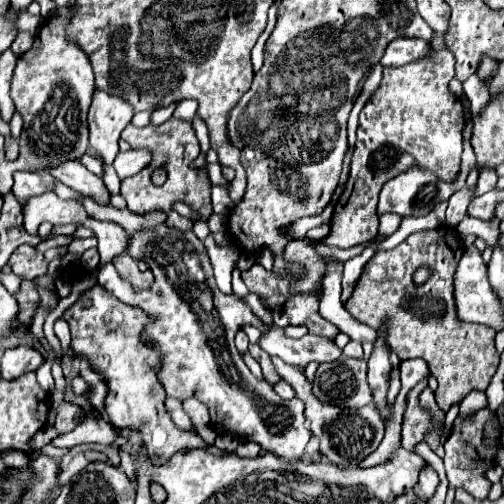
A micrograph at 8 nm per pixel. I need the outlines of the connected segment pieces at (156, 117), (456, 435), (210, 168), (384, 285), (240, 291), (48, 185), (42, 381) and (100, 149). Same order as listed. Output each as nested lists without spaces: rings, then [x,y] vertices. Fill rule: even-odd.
[[[170,104],[168,108],[158,108],[158,110],[154,110],[154,114],[152,114],[152,124],[162,124],[162,122],[166,122],[172,114],[174,114],[174,110],[176,110],[176,106],[178,104]]]
[[[484,408],[484,410],[478,410],[472,418],[468,420],[462,420],[462,418],[456,418],[454,422],[454,428],[444,444],[446,448],[446,458],[444,458],[444,466],[446,466],[446,474],[448,474],[448,480],[450,480],[450,486],[454,488],[464,488],[466,492],[470,492],[476,500],[484,500],[488,496],[488,490],[490,490],[490,482],[484,478],[484,472],[486,468],[492,466],[492,462],[496,460],[496,448],[500,444],[500,440],[496,440],[492,446],[484,446],[482,444],[482,438],[484,438],[484,426],[486,422],[492,418],[494,414]]]
[[[211,163],[205,168],[212,184],[224,186],[228,190],[230,182],[228,182],[222,175],[220,163]]]
[[[442,226],[436,230],[422,230],[410,234],[402,244],[388,252],[378,252],[374,258],[368,262],[364,268],[354,294],[346,302],[346,310],[360,320],[362,324],[368,324],[372,328],[380,328],[384,320],[388,320],[388,344],[396,352],[400,360],[408,358],[422,358],[428,362],[432,376],[438,380],[438,390],[436,390],[436,404],[442,412],[448,412],[454,404],[460,404],[468,392],[472,390],[486,390],[496,368],[500,362],[500,356],[494,348],[494,336],[496,332],[488,326],[480,324],[468,324],[458,320],[456,316],[456,304],[454,304],[454,272],[456,264],[460,262],[460,256],[464,254],[464,242],[458,234],[456,228],[452,226]],[[420,266],[430,266],[434,270],[432,278],[422,284],[414,286],[412,284],[412,274]]]
[[[236,268],[232,273],[232,289],[233,292],[240,298],[244,298],[250,292],[241,279],[241,271]]]
[[[16,172],[14,174],[14,196],[22,204],[32,196],[52,190],[52,184],[54,184],[54,178],[46,172],[44,172],[44,176],[38,172]]]
[[[46,360],[38,370],[36,370],[36,376],[38,376],[38,384],[50,392],[54,388],[54,378],[52,378],[52,362]]]
[[[96,90],[88,112],[90,152],[100,156],[104,164],[112,164],[118,154],[120,132],[130,124],[134,116],[132,104],[122,96]]]

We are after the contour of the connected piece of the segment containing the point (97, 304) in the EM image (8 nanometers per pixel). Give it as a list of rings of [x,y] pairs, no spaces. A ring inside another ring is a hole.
[[[96,284],[92,290],[84,292],[70,310],[64,312],[64,320],[70,324],[72,332],[72,354],[88,358],[94,370],[108,378],[110,390],[106,396],[106,412],[112,424],[132,430],[138,438],[130,440],[132,458],[138,458],[138,454],[144,452],[152,464],[160,466],[166,464],[176,452],[208,448],[208,444],[198,434],[180,430],[166,412],[166,392],[158,382],[158,352],[140,342],[144,324],[150,322],[150,318],[140,308],[122,304],[114,294]]]

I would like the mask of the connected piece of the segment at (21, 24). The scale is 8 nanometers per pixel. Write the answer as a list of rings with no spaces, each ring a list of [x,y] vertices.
[[[27,11],[20,12],[18,18],[16,18],[18,30],[26,30],[26,32],[32,32],[32,34],[36,34],[40,30],[40,24],[42,24],[42,16],[32,16]]]

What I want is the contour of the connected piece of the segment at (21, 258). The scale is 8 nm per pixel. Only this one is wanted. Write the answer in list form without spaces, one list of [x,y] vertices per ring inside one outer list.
[[[22,244],[17,248],[17,253],[12,253],[7,263],[14,274],[20,278],[34,280],[46,274],[46,260],[44,256],[30,244]]]

